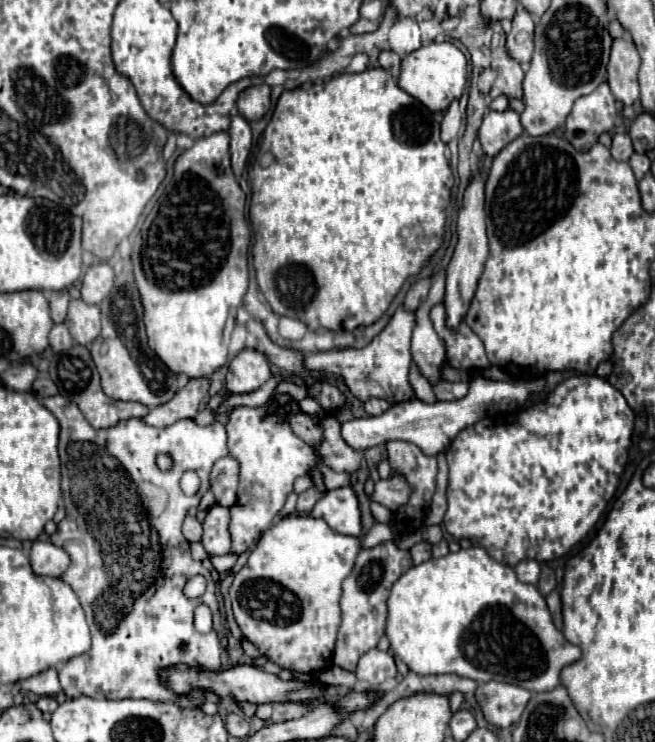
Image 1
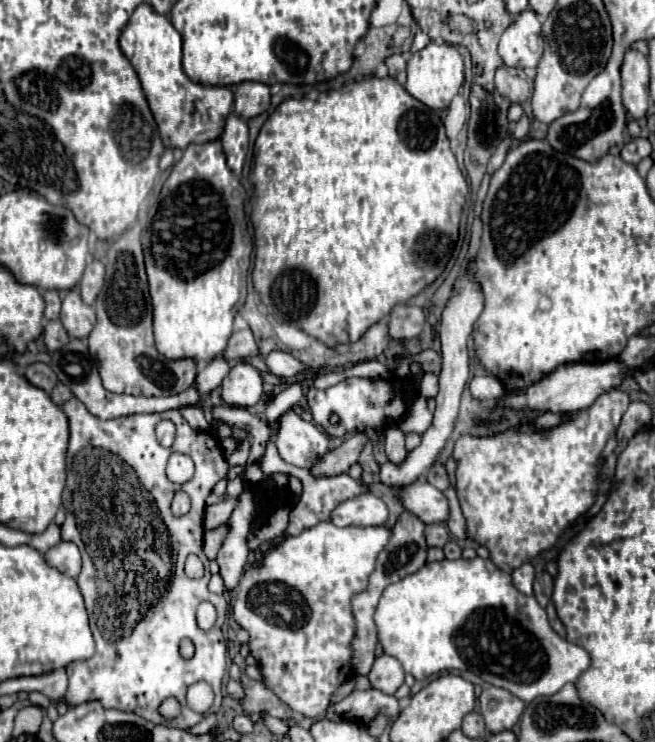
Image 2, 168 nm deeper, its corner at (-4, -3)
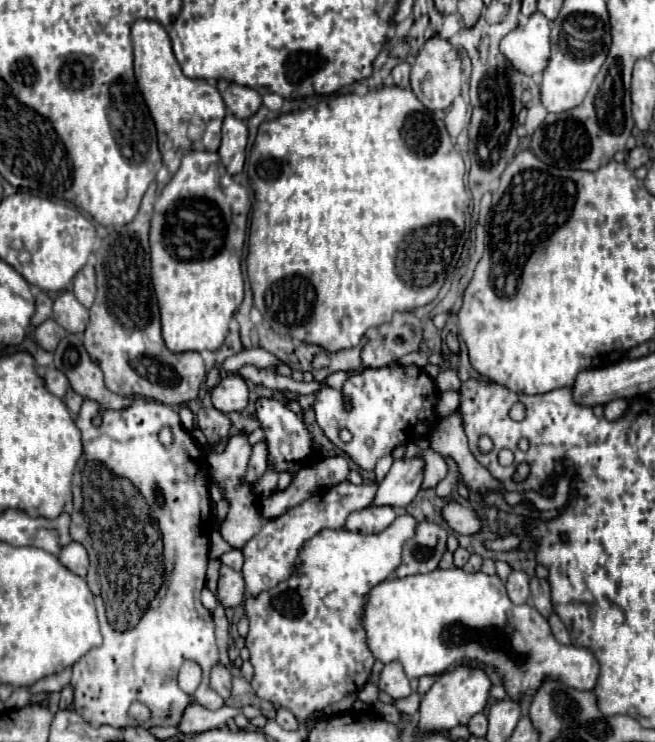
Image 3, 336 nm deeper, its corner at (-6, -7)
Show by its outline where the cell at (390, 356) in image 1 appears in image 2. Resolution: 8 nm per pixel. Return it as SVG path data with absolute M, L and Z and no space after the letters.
M279 350L269 352L265 358L265 364L271 374L285 378L285 380L293 380L297 376L297 372L301 372L305 368L297 358L293 358L287 352L279 352Z

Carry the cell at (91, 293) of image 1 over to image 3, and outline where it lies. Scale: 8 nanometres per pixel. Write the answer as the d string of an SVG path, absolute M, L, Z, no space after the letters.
M87 264L73 280L73 294L77 296L77 300L85 306L91 308L93 300L95 300L95 268L91 264Z

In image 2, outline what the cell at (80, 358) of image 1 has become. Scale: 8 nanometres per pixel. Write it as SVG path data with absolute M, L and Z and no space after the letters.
M73 338L69 340L63 348L59 348L55 354L51 354L51 368L57 372L59 382L63 382L65 386L71 388L71 392L75 394L75 398L79 398L89 412L93 412L97 418L119 418L119 416L127 416L127 414L141 414L141 412L165 412L165 410L173 410L173 408L183 408L183 406L197 406L199 404L199 390L195 386L189 386L185 392L181 394L173 394L173 396L131 396L131 394L113 394L109 390L105 390L101 386L101 378L97 372L97 362L95 358L89 354L87 350L87 342Z

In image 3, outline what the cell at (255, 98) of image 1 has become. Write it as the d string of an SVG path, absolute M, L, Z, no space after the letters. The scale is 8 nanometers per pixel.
M219 80L217 88L219 88L227 108L241 120L251 118L263 106L261 94L253 88L239 86L239 84L233 84L233 82L227 82L227 80Z

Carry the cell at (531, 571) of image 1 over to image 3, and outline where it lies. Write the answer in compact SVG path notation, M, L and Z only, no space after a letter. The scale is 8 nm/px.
M511 572L507 578L507 594L513 604L525 604L529 600L529 576L525 572Z

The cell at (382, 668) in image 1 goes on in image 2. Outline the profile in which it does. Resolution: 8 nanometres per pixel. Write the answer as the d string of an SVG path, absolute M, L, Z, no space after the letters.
M383 654L375 660L375 664L369 672L369 680L371 680L373 688L377 688L385 694L395 694L405 680L405 672L397 658Z

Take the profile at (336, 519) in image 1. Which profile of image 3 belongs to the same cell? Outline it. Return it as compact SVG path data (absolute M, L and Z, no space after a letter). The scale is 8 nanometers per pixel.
M369 506L359 512L351 512L345 522L347 530L363 532L363 534L377 534L383 532L395 520L395 512L391 506Z

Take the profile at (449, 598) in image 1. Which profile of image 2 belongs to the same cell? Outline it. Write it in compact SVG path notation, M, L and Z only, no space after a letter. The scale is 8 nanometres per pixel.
M483 558L427 562L419 572L409 574L383 590L373 620L383 652L395 656L403 664L403 670L415 680L429 678L443 670L469 670L479 674L487 684L505 688L517 698L531 702L537 696L559 692L567 682L575 682L591 664L591 656L581 646L571 644L553 632L547 614L535 596L517 592L511 584L511 576Z

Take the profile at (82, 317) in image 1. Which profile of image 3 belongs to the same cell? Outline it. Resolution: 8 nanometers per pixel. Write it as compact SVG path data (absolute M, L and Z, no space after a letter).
M65 290L59 294L59 298L53 304L53 316L51 316L59 326L63 326L71 334L81 334L87 328L89 320L89 310L83 308L77 298L73 296L71 290Z

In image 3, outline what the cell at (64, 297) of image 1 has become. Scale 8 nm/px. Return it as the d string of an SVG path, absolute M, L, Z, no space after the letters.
M39 292L35 300L37 300L37 310L35 310L35 316L33 316L31 322L35 326L39 326L39 324L43 324L43 320L51 318L51 304L53 304L53 300L45 292Z

